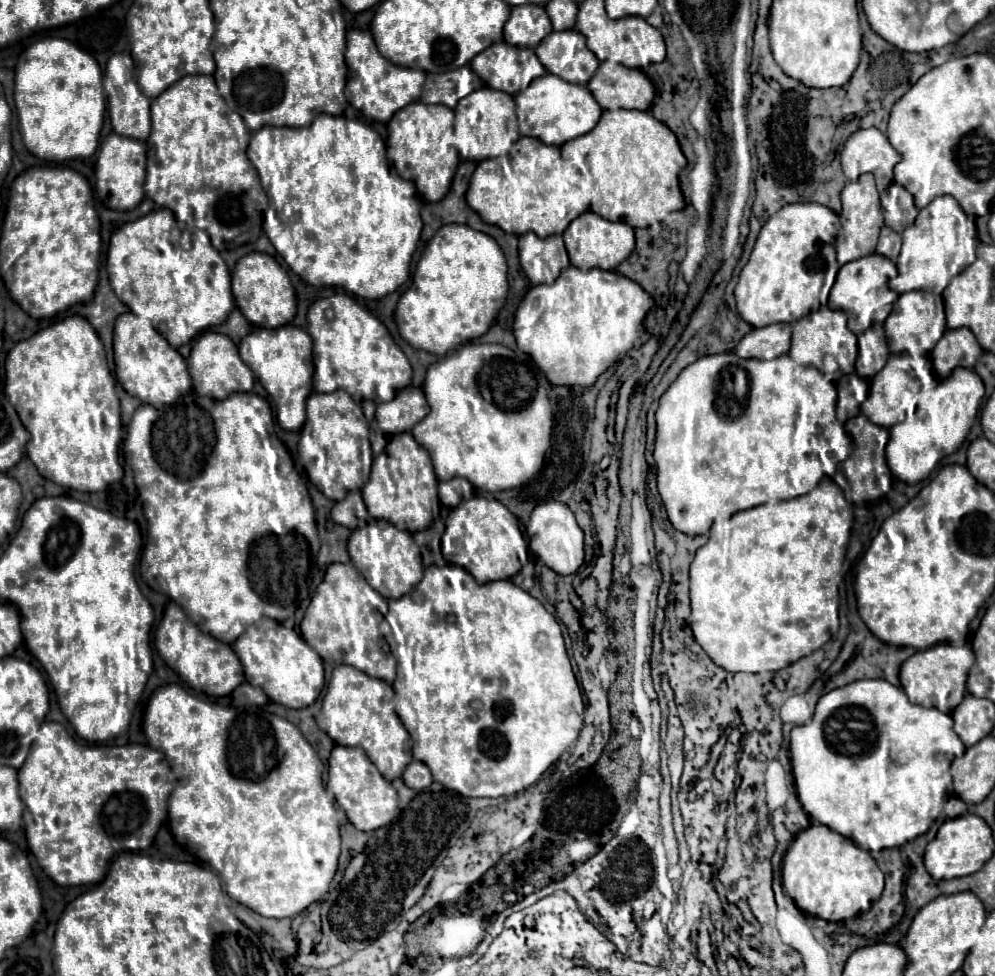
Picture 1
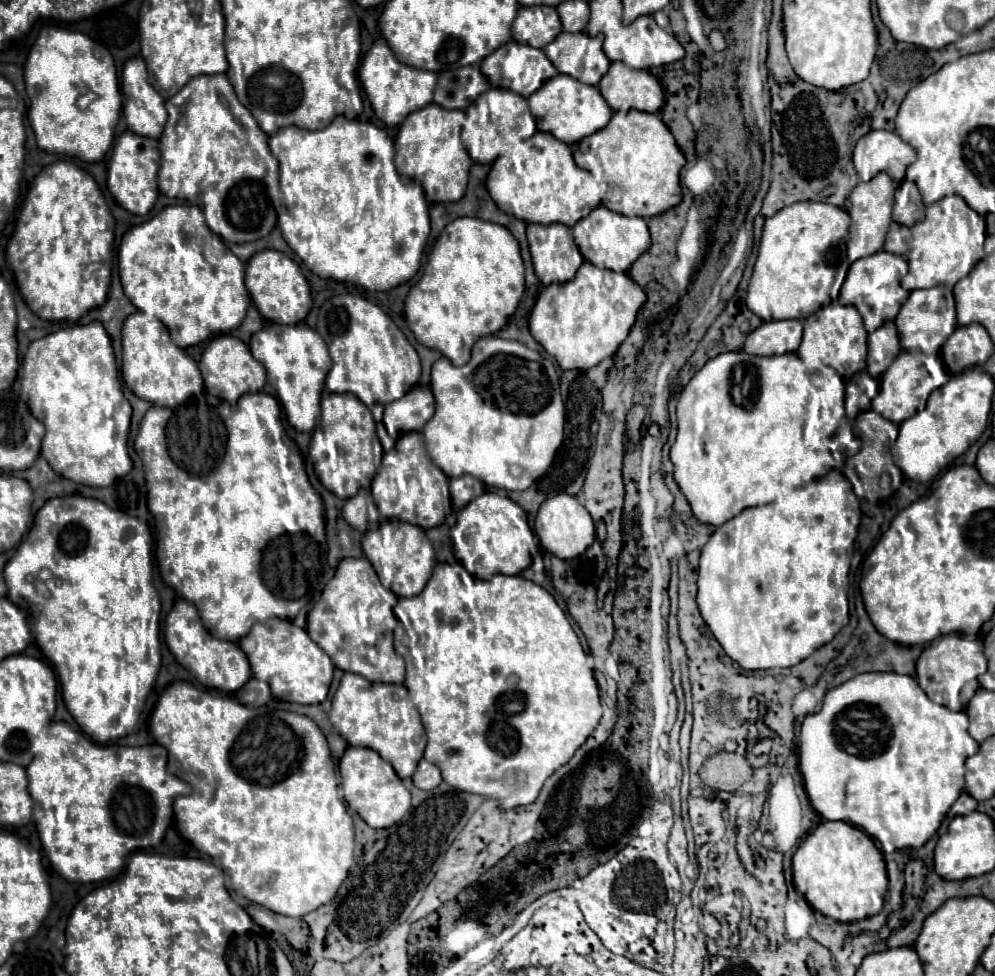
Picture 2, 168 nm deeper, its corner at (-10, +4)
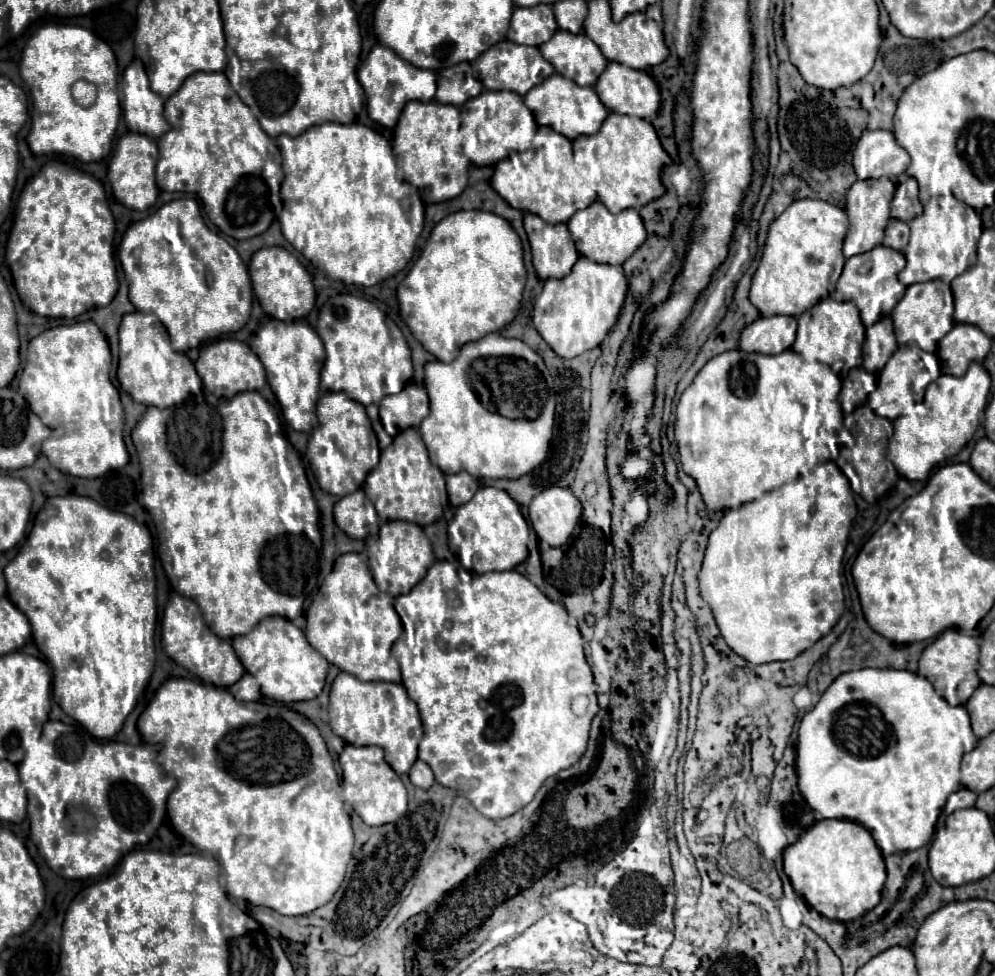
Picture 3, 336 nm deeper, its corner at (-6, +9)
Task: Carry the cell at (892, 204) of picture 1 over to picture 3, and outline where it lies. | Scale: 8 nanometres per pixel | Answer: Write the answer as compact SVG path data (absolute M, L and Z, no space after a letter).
M909 177L898 185L896 195L891 201L890 215L900 221L910 221L923 213L923 205L919 200L919 187L914 178Z

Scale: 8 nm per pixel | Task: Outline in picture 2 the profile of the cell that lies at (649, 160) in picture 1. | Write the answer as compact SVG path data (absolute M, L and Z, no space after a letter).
M636 110L614 112L606 128L578 142L574 158L580 168L584 168L584 152L590 152L590 156L596 154L608 186L620 188L606 192L602 200L606 208L624 216L652 218L682 202L680 168L686 164L686 158L658 114Z

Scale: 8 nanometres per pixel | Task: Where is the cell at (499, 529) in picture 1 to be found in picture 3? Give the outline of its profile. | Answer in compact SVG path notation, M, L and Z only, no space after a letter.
M480 487L476 495L460 505L448 527L448 547L458 563L472 573L514 569L528 557L529 524L520 505L502 489Z

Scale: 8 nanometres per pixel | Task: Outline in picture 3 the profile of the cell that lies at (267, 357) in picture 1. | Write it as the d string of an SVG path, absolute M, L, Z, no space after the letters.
M270 319L264 323L250 341L252 351L264 363L268 385L272 387L286 423L294 431L312 431L316 427L316 401L320 393L320 371L326 359L324 343L318 337L316 329L306 321L284 323Z

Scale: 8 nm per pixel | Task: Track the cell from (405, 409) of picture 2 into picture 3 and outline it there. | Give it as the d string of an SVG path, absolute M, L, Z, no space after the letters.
M406 385L400 393L388 395L380 403L380 421L388 435L398 435L404 429L418 427L428 415L428 395L422 385Z

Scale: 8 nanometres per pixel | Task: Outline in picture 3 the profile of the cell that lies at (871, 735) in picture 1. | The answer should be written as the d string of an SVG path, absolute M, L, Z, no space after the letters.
M858 669L858 671L848 671L844 675L840 675L820 697L818 705L804 715L804 719L800 721L800 729L798 729L798 745L796 745L796 773L798 773L798 787L806 799L806 803L810 805L810 809L815 812L816 820L822 819L848 819L854 823L864 825L876 845L882 849L884 855L888 853L906 853L906 851L914 851L924 847L936 829L936 823L948 799L948 795L956 793L960 789L960 761L962 755L966 751L972 751L976 747L976 737L970 729L970 715L964 707L952 707L948 705L932 687L932 683L928 679L924 679L918 673L912 671L896 671L896 669Z

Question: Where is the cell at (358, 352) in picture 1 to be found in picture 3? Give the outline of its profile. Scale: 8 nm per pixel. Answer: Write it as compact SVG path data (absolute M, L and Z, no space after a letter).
M338 295L328 299L320 309L316 331L326 347L326 363L322 367L322 389L344 391L350 399L356 399L362 405L370 405L370 403L380 403L386 395L400 393L412 379L410 349L406 345L402 331L390 317L386 317L370 301L356 297L356 303L352 303L352 295Z

